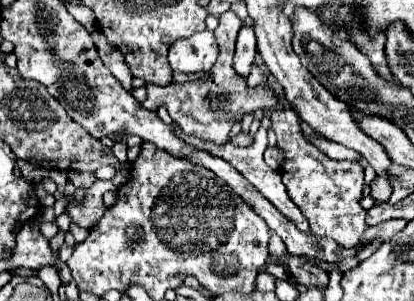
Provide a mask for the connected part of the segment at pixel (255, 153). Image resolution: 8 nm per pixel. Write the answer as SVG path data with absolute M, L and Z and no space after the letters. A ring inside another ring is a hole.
M265 127L259 129L259 133L257 133L253 145L249 145L249 147L233 147L231 143L227 143L227 147L211 147L211 143L203 143L203 139L195 139L193 135L183 135L183 139L187 139L187 143L191 143L191 145L195 145L195 147L205 147L205 151L213 151L213 155L221 155L223 159L227 159L249 183L253 183L253 185L261 191L263 197L267 197L283 215L287 215L287 219L291 219L291 221L297 225L297 229L299 229L301 233L313 235L311 229L309 229L307 219L303 219L299 207L295 207L295 203L293 203L291 197L287 195L287 189L283 187L283 181L281 181L279 171L277 171L277 169L271 169L271 167L263 161L263 153L265 153L265 149L267 149L267 131L265 131Z

